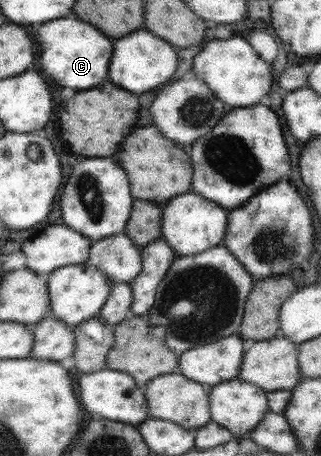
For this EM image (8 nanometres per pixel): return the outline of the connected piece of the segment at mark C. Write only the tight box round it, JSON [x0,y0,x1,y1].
[34,19,110,89]

